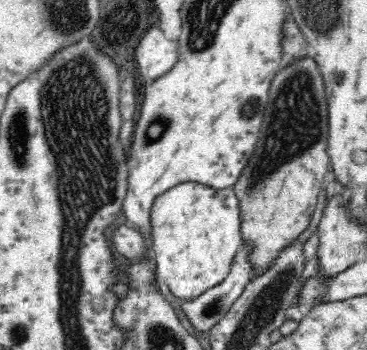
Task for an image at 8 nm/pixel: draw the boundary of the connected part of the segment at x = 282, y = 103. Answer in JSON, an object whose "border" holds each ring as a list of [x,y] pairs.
{"border":[[[307,56],[279,69],[271,83],[269,103],[265,109],[265,119],[260,127],[259,137],[251,159],[239,179],[232,186],[239,202],[239,220],[242,246],[247,248],[247,262],[251,268],[252,281],[263,274],[278,260],[278,255],[297,241],[297,237],[307,229],[319,193],[324,189],[325,173],[329,169],[327,156],[328,109],[325,86],[317,62]]]}

